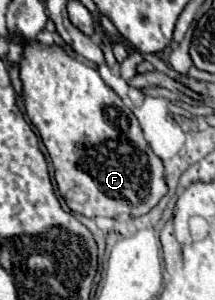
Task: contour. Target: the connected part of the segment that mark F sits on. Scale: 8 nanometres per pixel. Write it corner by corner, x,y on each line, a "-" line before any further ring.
34,42
24,46
24,56
20,60
20,78
24,84
26,114
38,128
40,138
48,148
56,172
58,190
72,212
84,214
88,218
118,214
144,216
160,202
160,198
168,192
162,160
156,158
156,154
144,140
144,134
132,110
110,86
104,84
94,66
68,56
58,46
42,46

